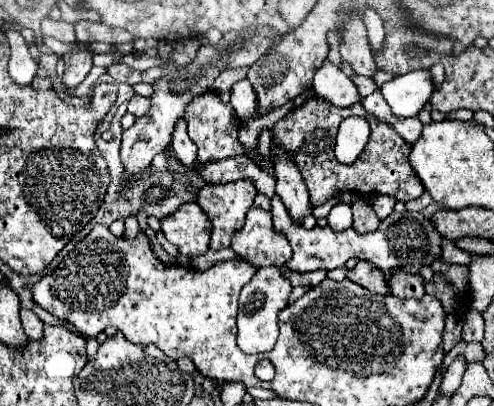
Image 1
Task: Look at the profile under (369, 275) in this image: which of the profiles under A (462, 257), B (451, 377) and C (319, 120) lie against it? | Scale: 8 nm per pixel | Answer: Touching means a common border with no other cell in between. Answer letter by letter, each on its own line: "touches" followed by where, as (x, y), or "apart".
A: apart
B: apart
C: apart

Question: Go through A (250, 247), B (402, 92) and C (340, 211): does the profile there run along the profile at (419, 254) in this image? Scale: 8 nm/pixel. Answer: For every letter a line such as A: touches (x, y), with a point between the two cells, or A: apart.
A: touches (283, 235)
B: apart
C: touches (338, 230)

